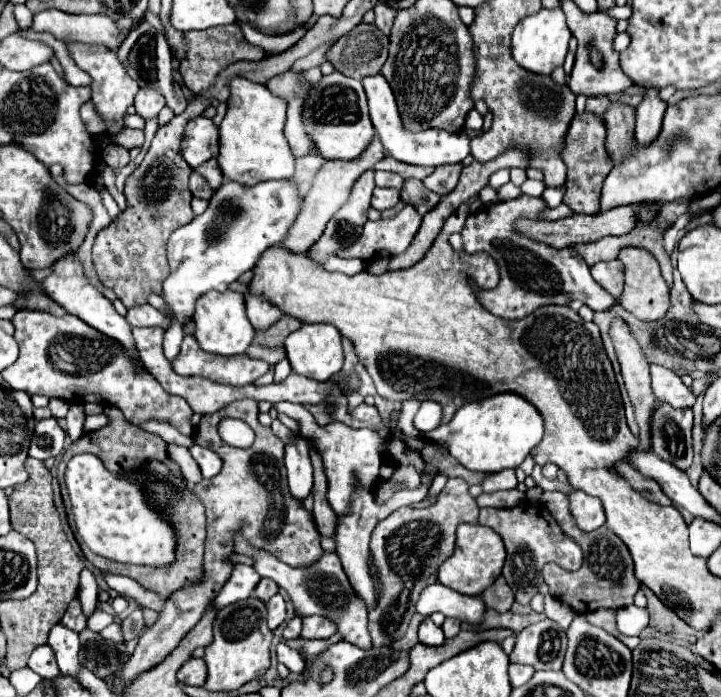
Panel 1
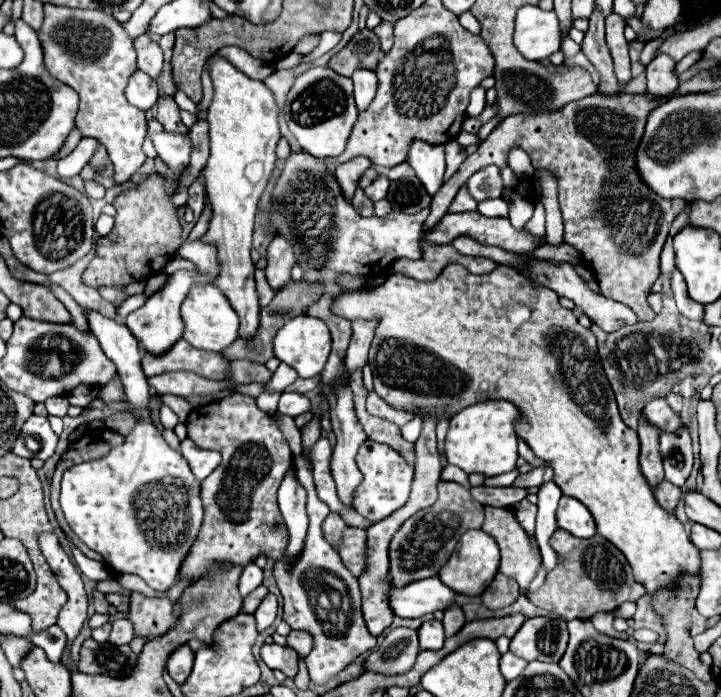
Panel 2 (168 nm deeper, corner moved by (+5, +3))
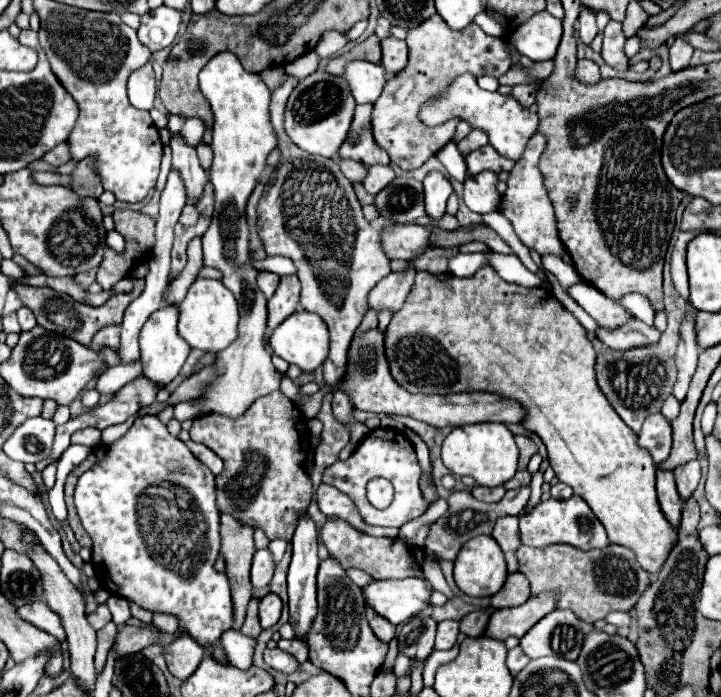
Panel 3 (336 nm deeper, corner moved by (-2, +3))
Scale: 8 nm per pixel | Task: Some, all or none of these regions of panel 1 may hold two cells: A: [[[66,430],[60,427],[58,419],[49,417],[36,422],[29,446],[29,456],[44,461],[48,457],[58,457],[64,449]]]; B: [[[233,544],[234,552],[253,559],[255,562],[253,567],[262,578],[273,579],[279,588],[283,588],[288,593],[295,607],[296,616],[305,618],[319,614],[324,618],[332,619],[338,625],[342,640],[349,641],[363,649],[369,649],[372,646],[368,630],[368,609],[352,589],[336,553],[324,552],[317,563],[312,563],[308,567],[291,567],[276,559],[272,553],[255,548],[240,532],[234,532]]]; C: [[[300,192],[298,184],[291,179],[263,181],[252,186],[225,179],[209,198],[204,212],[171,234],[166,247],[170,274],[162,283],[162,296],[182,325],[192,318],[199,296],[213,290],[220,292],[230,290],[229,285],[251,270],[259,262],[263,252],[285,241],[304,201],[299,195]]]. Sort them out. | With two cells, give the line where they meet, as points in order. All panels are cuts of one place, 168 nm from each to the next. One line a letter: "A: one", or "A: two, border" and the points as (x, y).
A: one
B: one
C: one

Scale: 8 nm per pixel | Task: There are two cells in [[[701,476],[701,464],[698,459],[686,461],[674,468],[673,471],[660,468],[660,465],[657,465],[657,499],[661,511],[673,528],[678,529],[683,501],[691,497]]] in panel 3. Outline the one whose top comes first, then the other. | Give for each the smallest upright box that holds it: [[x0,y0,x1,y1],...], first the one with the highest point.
[[673,459,701,501],[656,465,683,529]]

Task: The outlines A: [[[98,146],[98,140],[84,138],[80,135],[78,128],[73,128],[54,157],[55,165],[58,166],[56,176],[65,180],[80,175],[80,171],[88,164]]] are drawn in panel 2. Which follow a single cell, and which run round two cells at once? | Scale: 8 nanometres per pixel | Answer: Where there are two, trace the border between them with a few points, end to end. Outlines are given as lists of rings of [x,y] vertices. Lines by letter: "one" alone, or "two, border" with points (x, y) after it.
A: two, border (82, 136), (69, 153), (55, 162)

